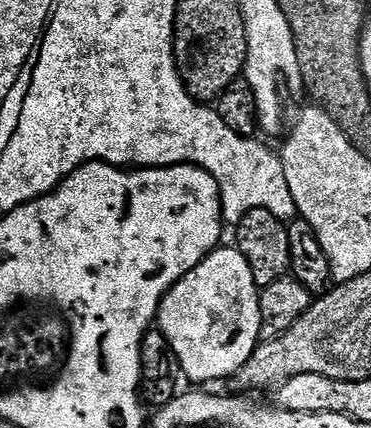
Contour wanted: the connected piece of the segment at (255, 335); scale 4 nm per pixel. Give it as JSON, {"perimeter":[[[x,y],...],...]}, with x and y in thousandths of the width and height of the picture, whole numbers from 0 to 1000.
{"perimeter":[[[590,577],[447,685],[429,710],[423,764],[466,811],[507,893],[515,888],[526,895],[563,895],[642,874],[706,785],[698,678],[701,668],[682,652],[682,633],[644,582]]]}

